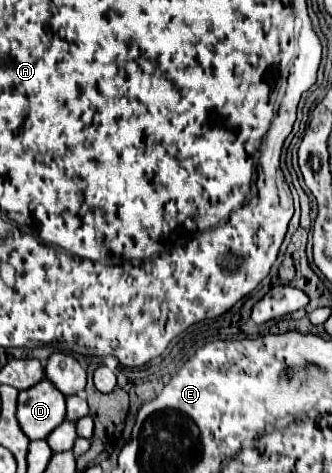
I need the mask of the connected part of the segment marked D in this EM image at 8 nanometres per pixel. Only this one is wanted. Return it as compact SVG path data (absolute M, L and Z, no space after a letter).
M42 379L38 385L20 391L16 419L30 441L46 439L66 417L64 395Z

